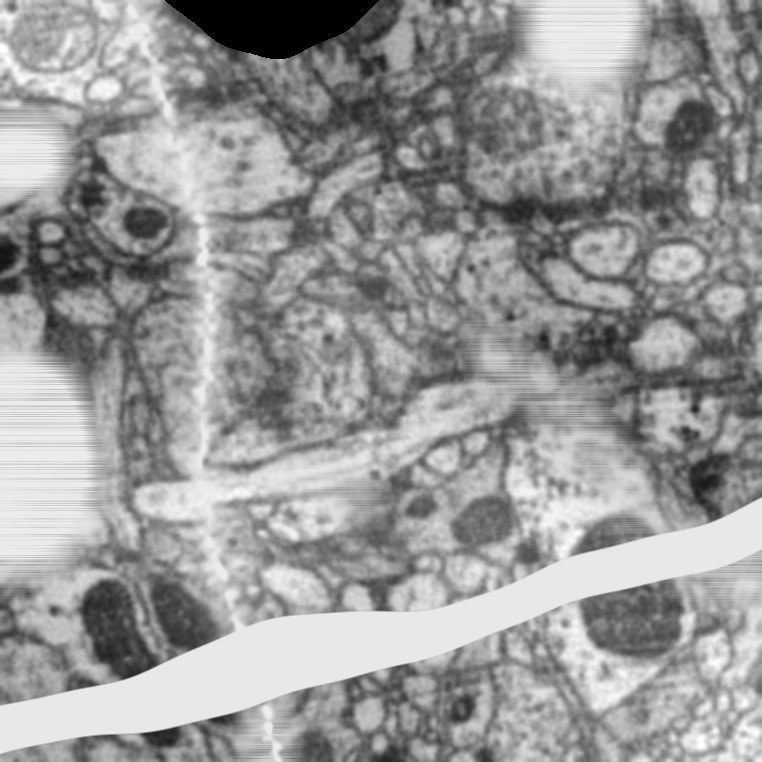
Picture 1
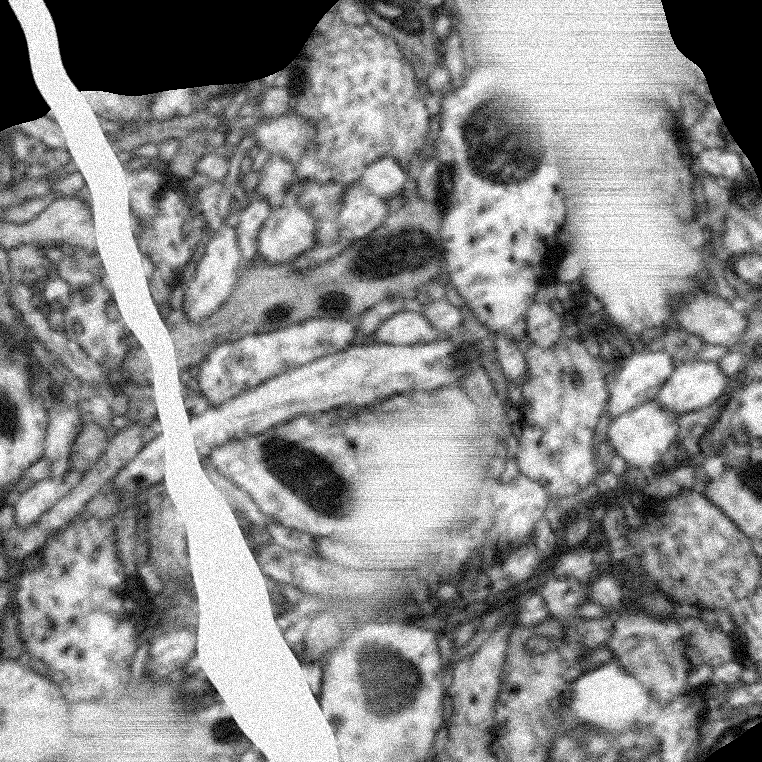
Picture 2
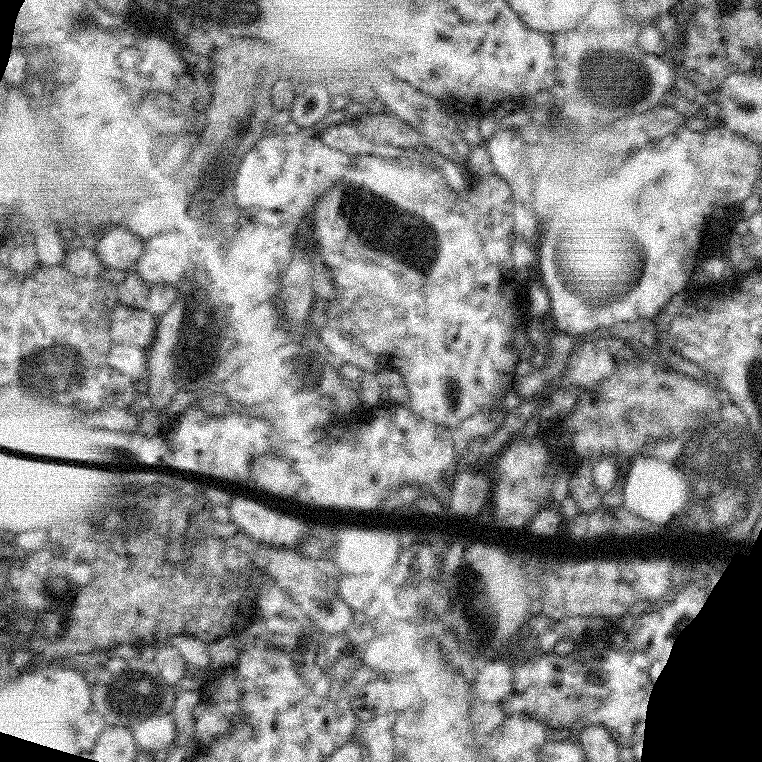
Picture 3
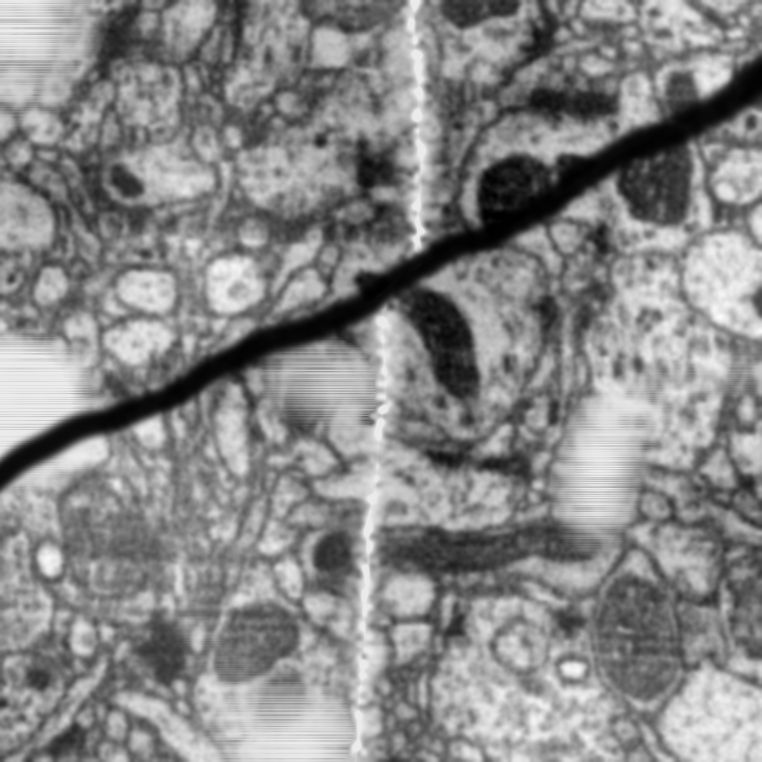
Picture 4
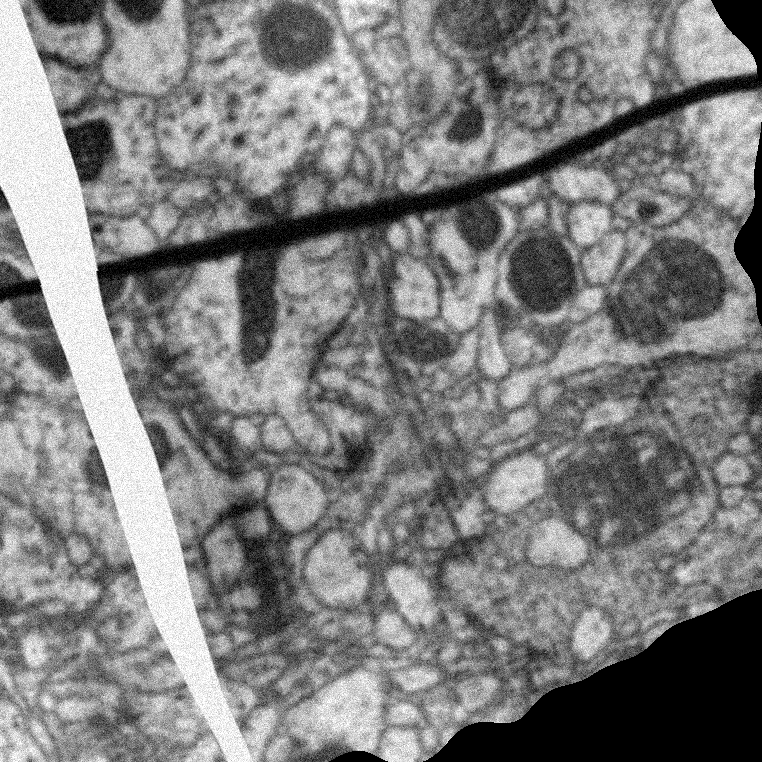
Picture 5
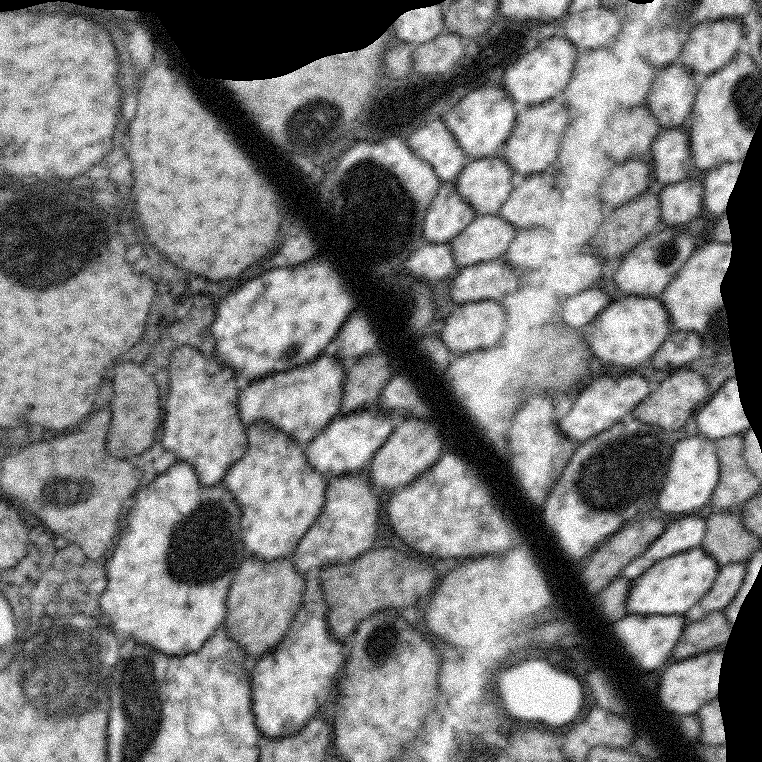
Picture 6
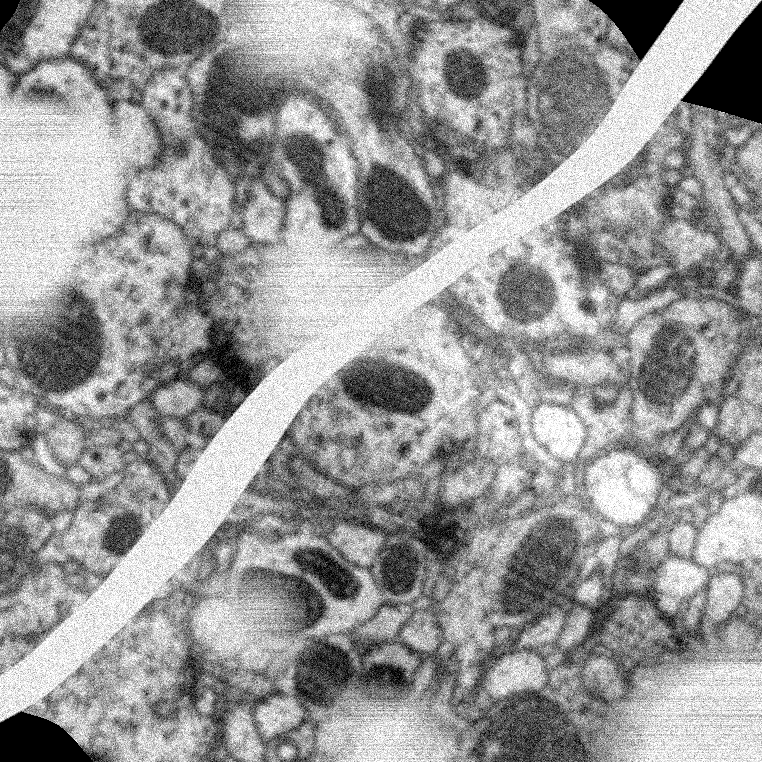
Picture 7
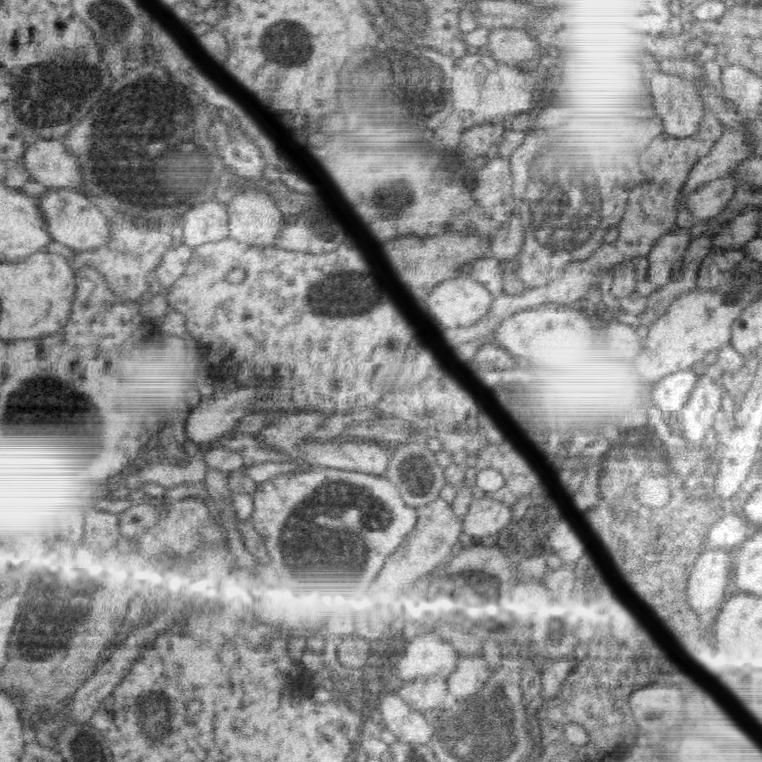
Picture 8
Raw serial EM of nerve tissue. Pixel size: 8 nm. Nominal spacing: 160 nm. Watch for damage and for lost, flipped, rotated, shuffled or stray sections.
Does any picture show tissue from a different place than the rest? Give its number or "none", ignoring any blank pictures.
6

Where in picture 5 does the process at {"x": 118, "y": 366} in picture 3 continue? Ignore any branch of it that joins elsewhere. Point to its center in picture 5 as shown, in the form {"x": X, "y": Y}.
{"x": 591, "y": 301}

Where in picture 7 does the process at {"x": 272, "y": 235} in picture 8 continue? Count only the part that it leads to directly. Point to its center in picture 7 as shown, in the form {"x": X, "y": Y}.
{"x": 312, "y": 154}

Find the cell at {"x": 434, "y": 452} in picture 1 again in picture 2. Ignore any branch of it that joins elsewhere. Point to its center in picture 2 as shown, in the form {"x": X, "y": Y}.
{"x": 407, "y": 327}

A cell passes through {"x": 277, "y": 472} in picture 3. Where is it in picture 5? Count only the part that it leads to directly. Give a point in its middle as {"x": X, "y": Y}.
{"x": 698, "y": 287}

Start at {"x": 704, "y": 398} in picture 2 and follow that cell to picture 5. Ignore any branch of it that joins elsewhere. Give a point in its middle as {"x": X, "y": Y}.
{"x": 336, "y": 568}

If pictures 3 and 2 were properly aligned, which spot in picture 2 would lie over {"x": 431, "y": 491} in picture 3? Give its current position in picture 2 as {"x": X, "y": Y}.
{"x": 582, "y": 467}

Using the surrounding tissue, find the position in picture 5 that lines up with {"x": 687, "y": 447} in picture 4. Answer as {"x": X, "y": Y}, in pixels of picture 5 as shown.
{"x": 301, "y": 27}

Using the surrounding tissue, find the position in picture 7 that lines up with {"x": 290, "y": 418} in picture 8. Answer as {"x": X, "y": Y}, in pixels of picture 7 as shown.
{"x": 301, "y": 471}

